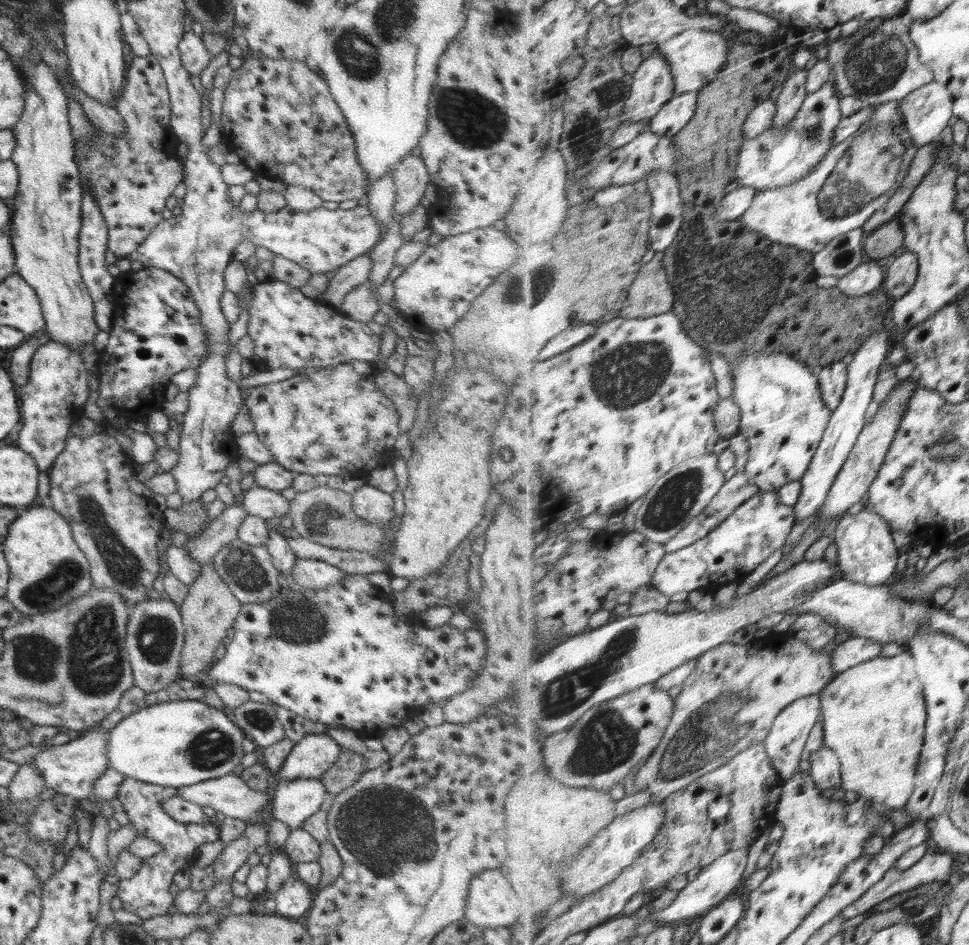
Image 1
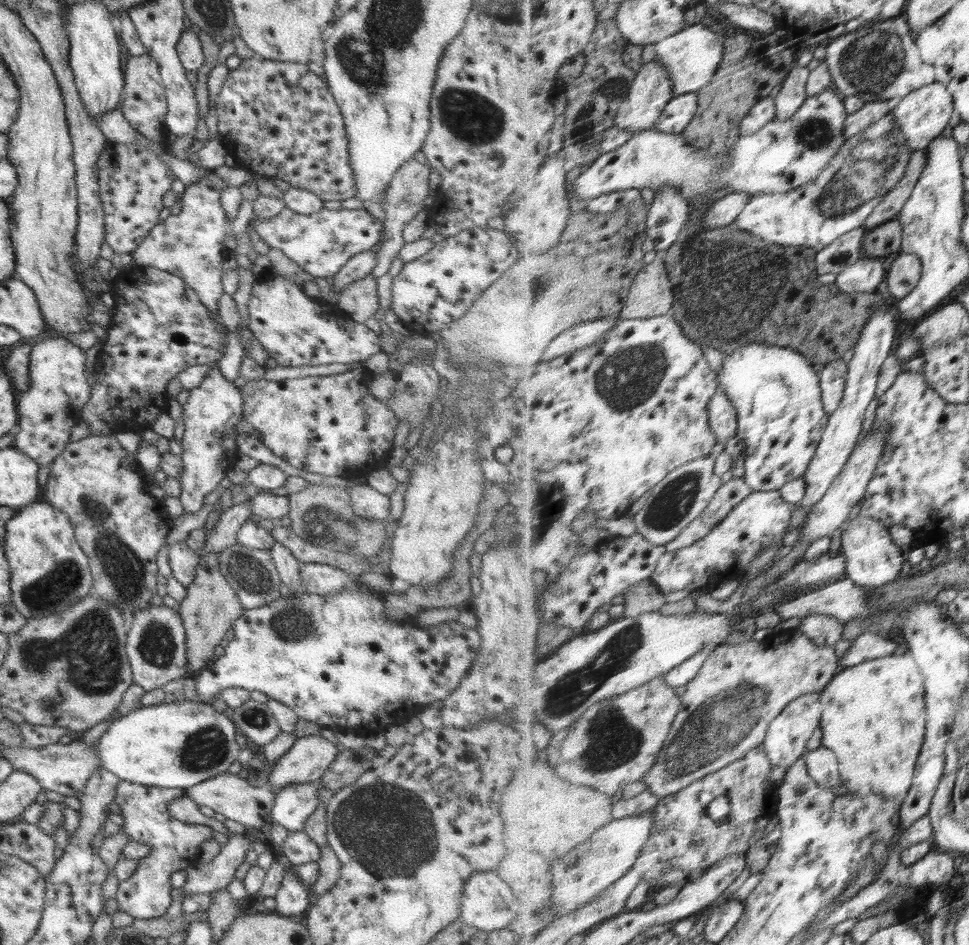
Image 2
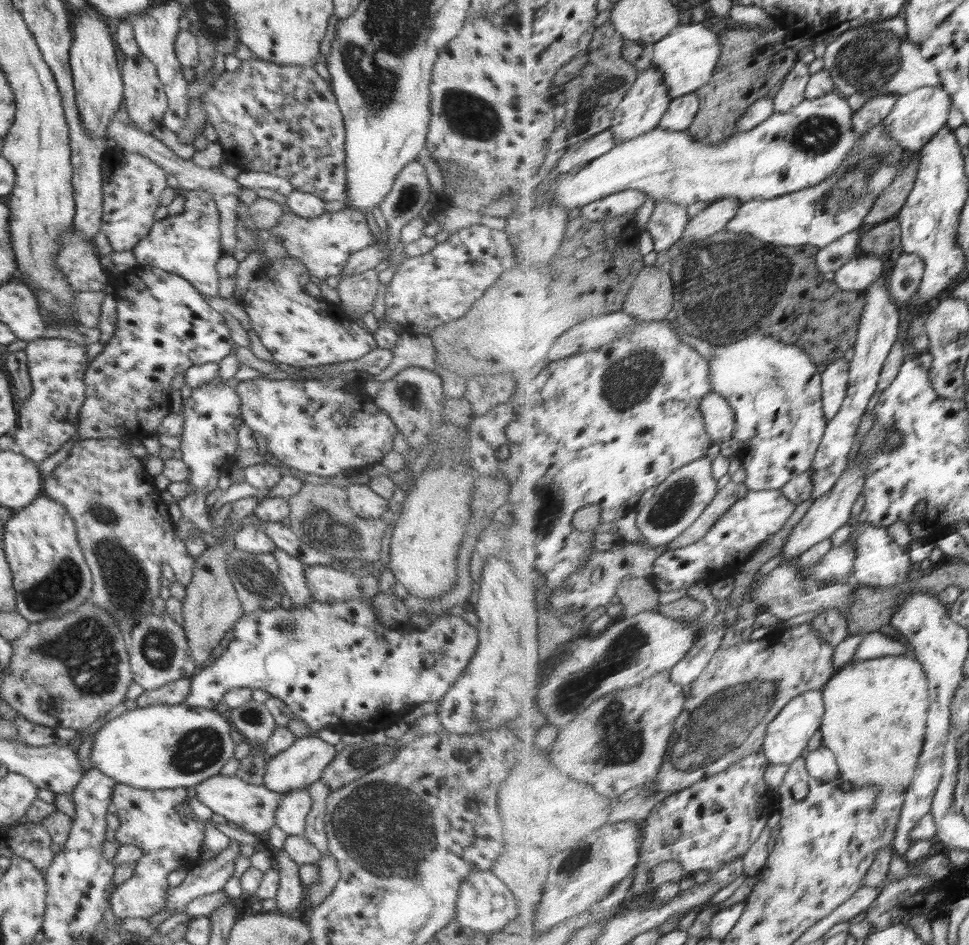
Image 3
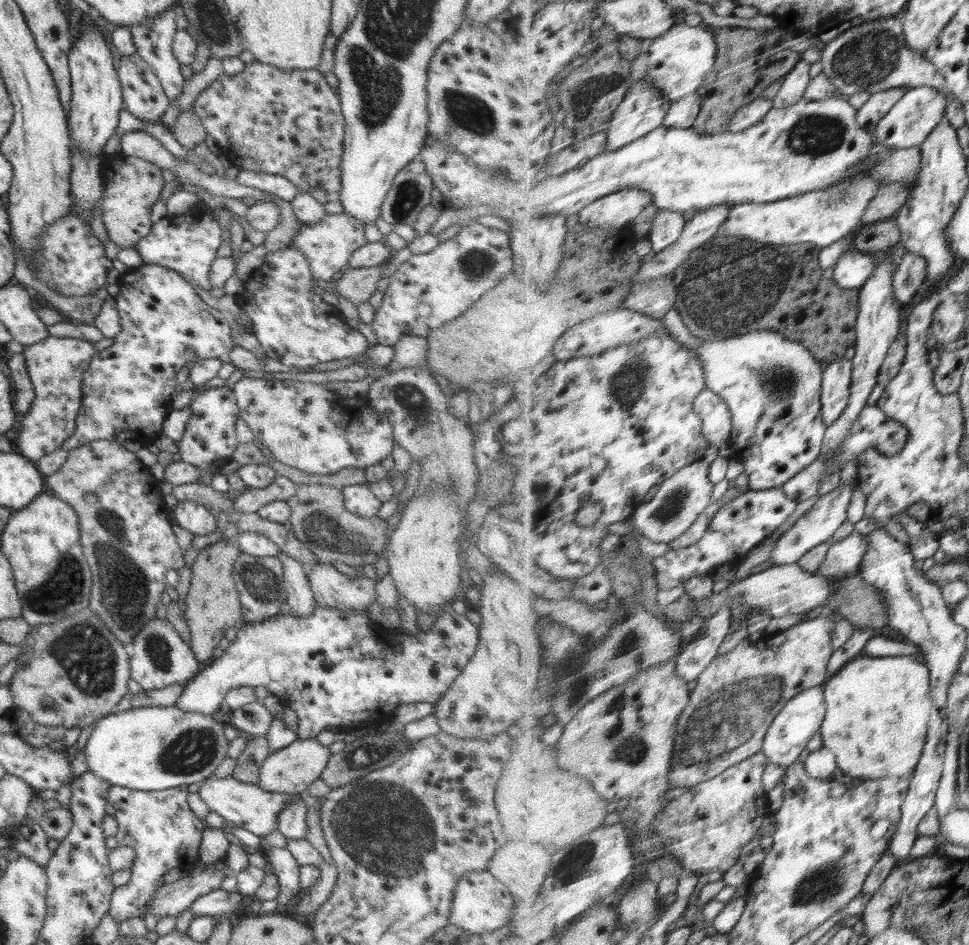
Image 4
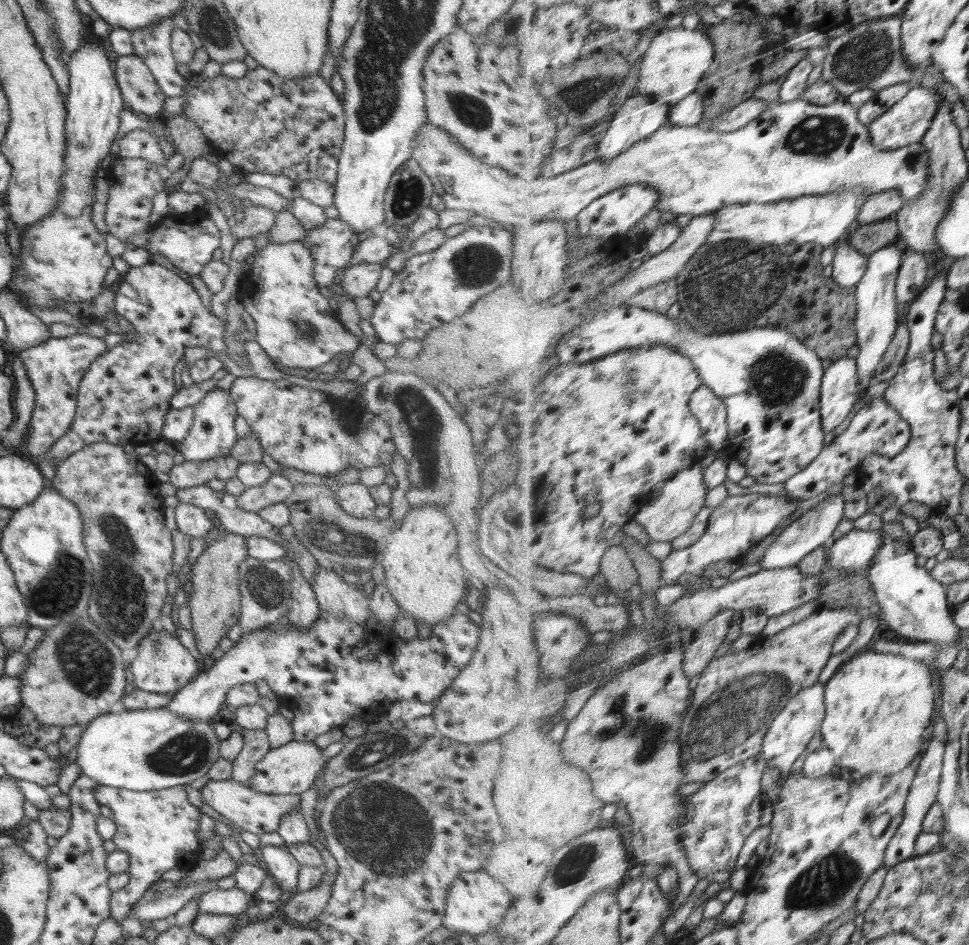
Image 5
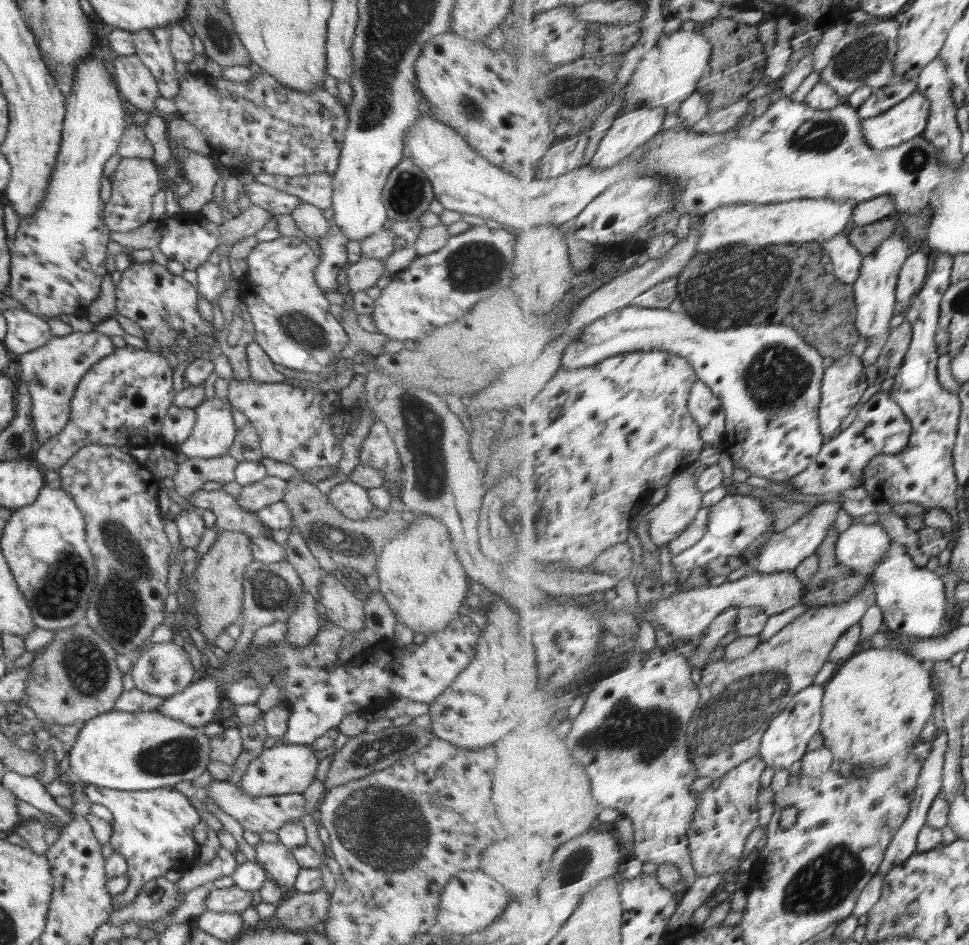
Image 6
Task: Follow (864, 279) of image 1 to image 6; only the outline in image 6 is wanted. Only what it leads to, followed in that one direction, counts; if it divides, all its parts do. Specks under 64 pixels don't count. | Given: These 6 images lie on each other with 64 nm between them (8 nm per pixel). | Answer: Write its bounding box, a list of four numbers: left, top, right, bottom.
[823,232,864,284]

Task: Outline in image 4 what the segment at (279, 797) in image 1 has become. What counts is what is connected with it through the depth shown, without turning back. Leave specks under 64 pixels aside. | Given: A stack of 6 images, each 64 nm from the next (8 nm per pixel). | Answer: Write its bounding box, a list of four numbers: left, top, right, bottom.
[278,797,308,839]

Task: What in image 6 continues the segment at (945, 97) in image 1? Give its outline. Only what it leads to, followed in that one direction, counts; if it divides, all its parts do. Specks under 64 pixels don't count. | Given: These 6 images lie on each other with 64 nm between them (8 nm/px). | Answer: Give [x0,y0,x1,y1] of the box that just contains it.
[861,90,932,150]

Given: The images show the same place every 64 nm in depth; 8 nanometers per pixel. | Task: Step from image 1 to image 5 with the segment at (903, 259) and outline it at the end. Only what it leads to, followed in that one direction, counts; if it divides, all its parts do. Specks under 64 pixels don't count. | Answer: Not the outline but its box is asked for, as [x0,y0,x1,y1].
[897,253,931,306]

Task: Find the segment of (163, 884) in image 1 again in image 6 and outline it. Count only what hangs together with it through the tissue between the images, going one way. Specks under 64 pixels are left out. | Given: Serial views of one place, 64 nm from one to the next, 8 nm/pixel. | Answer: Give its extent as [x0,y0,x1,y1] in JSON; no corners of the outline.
[85,783,201,909]

